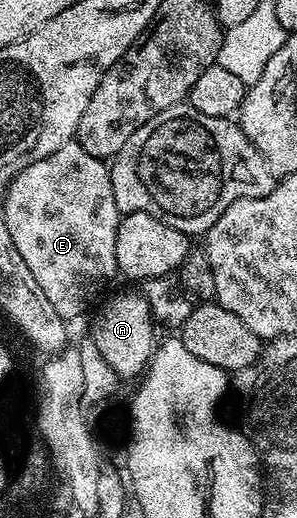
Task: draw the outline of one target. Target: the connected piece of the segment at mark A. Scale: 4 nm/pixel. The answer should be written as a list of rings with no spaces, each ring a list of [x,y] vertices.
[[[135,290],[119,292],[99,306],[100,304],[96,307],[98,310],[93,318],[89,340],[102,353],[103,360],[111,366],[118,379],[140,377],[155,349],[155,341],[153,342],[155,323],[150,306],[145,298]]]

